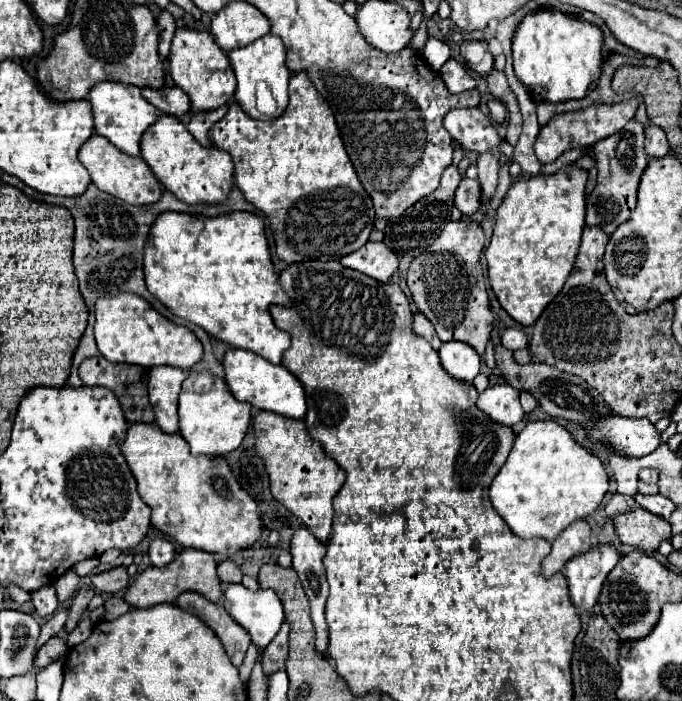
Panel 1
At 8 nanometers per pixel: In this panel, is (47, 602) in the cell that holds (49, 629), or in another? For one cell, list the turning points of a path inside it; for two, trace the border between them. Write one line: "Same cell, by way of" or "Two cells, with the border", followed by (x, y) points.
Two cells, with the border (50, 617), (52, 617), (57, 611), (59, 611), (60, 608)

